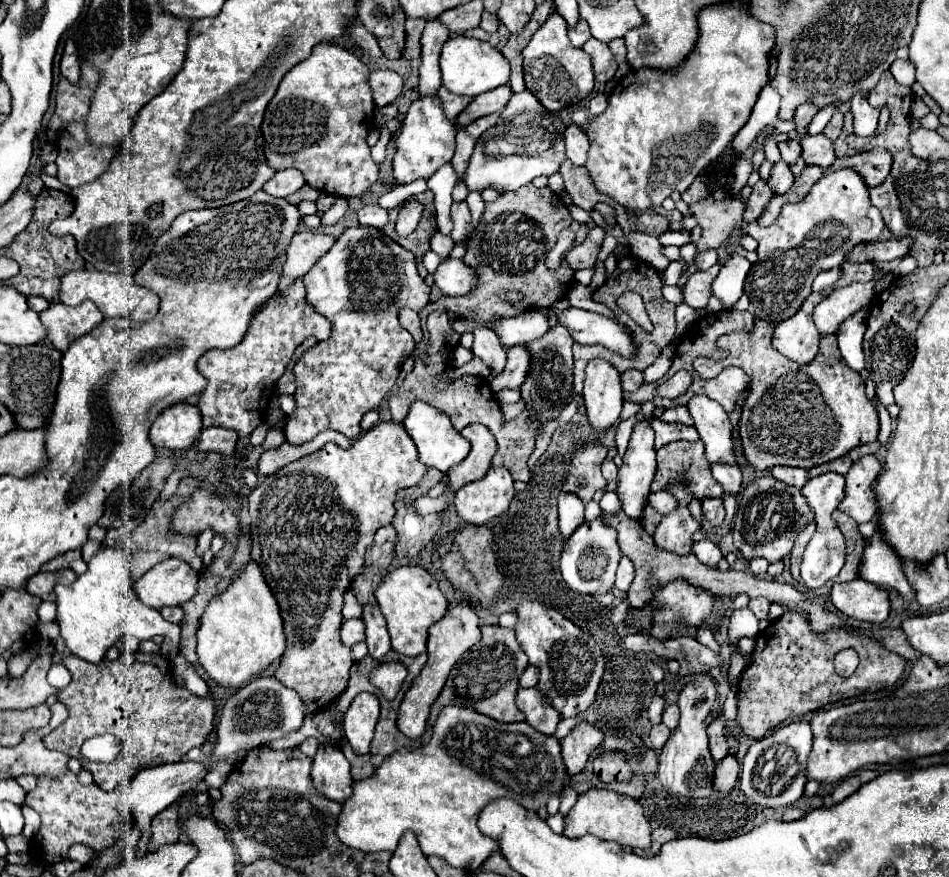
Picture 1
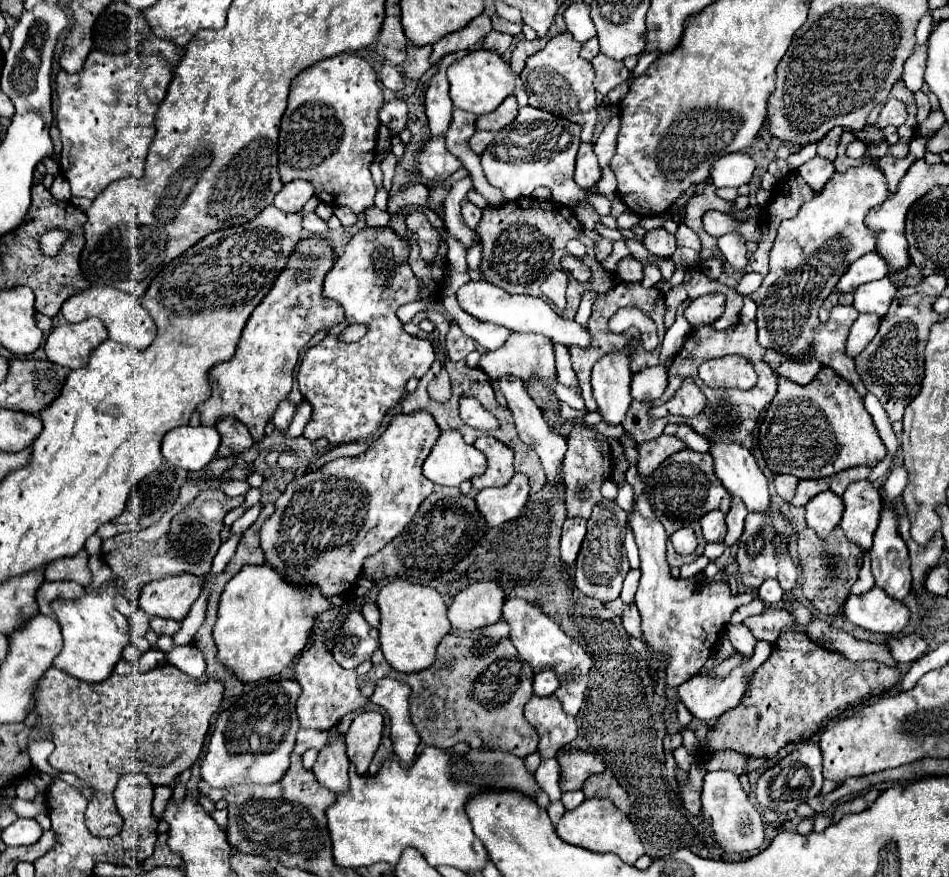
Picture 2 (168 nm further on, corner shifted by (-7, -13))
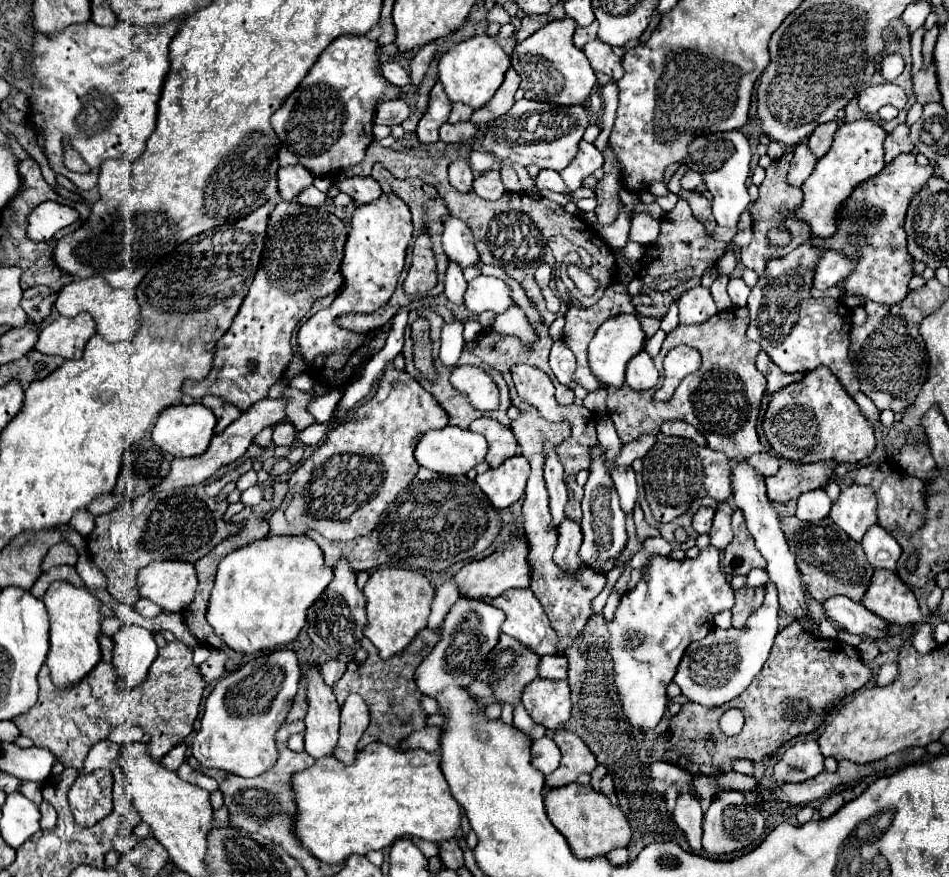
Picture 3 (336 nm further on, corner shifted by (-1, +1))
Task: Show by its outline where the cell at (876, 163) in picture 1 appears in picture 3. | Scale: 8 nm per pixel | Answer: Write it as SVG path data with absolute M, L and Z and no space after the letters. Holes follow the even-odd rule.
M903 123L885 139L885 163L891 163L899 153L911 153L913 143L909 141L909 127Z

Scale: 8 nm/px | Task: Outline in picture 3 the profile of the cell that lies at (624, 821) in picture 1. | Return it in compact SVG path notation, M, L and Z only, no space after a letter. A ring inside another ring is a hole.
M569 783L557 789L549 789L545 795L545 809L551 823L559 829L559 833L567 839L573 855L581 859L593 859L609 853L617 847L627 847L631 839L631 827L627 817L617 805L611 805L603 793L597 793L589 785Z

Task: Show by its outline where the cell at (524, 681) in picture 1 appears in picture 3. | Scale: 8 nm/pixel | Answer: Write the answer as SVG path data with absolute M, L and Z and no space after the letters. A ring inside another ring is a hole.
M543 655L539 663L539 677L567 679L567 659L563 655Z

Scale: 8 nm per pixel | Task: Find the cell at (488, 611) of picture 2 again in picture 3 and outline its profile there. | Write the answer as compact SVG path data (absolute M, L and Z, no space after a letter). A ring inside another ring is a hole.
M515 537L515 539L507 541L507 543L503 543L503 547L499 547L499 549L497 549L495 553L491 553L489 557L481 559L481 561L473 561L473 563L463 565L461 571L455 575L455 581L457 581L457 585L459 585L461 595L481 599L483 595L497 597L497 595L505 593L507 589L529 587L529 585L531 585L531 569L529 569L527 553L529 553L529 543L527 543L527 539Z

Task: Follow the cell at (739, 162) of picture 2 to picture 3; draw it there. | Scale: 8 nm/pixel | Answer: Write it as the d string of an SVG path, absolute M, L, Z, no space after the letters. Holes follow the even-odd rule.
M741 131L727 133L711 133L707 137L697 137L689 145L689 153L685 157L685 165L697 173L701 173L707 191L713 195L713 217L721 227L737 227L739 215L749 207L749 195L745 181L749 177L749 141Z

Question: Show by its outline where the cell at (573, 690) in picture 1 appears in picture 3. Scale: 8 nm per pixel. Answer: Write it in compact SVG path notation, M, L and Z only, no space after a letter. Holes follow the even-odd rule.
M531 589L505 591L503 595L485 601L505 611L507 619L501 627L503 633L519 639L537 655L557 653L557 633L551 629L549 619Z

